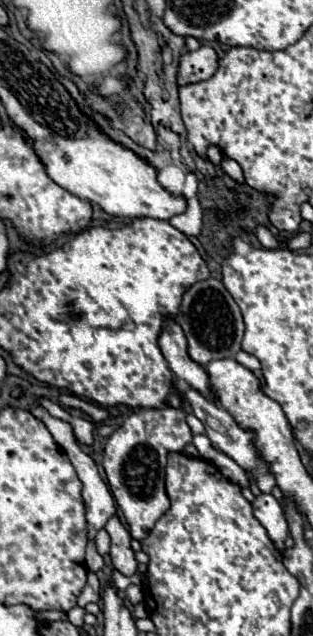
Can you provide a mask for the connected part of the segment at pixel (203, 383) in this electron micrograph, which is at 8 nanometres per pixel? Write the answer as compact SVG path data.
M165 317L165 321L163 321L163 331L159 335L159 347L161 347L163 357L169 363L171 371L181 381L185 381L189 387L197 389L205 397L213 399L213 393L209 389L209 377L207 377L205 369L199 363L191 361L191 357L187 355L185 335L173 317Z

